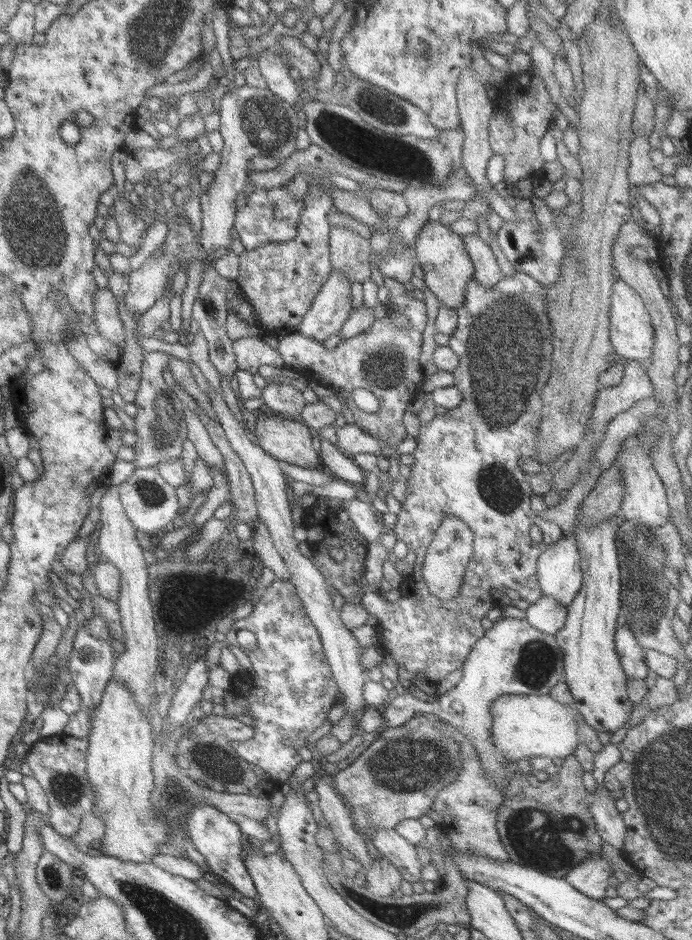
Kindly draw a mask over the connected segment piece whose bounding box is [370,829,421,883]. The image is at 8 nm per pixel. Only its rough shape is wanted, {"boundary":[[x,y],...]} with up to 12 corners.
{"boundary":[[393,829],[371,830],[375,850],[404,882],[419,882],[415,845]]}

